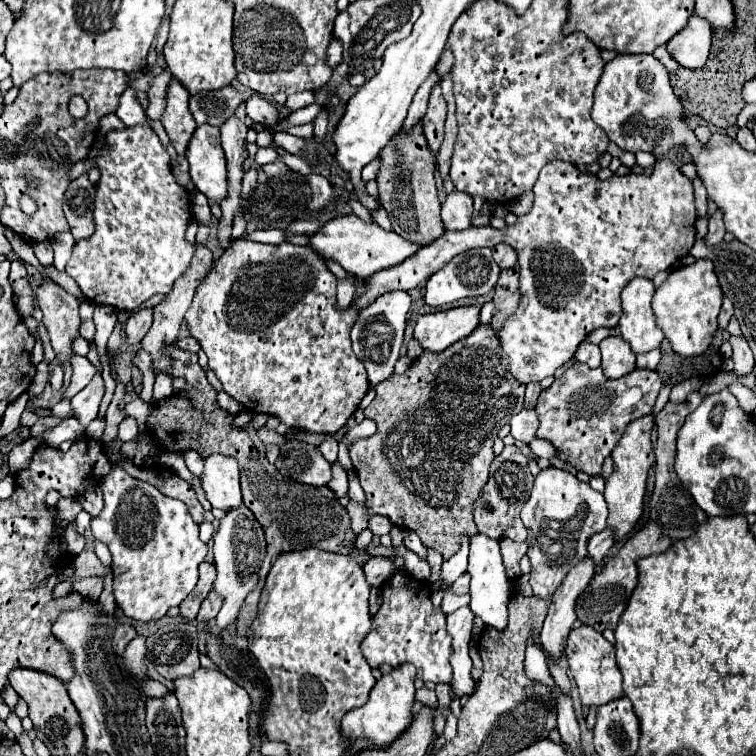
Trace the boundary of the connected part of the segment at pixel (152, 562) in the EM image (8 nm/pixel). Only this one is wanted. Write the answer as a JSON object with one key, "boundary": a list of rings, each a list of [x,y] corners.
{"boundary":[[[113,465],[109,475],[103,477],[103,511],[91,521],[91,533],[97,541],[103,541],[113,555],[113,593],[121,611],[137,621],[161,619],[167,609],[177,607],[197,585],[199,563],[205,561],[207,545],[199,539],[199,525],[193,521],[187,505],[173,497],[161,495],[161,491],[149,483],[131,477],[121,465]]]}

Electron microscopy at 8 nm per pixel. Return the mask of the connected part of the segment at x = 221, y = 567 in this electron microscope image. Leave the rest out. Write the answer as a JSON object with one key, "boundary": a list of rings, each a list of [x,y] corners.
{"boundary":[[[245,505],[237,509],[229,509],[225,517],[219,521],[219,529],[213,537],[213,555],[217,565],[217,577],[213,581],[213,589],[223,597],[223,607],[219,615],[215,617],[219,629],[227,629],[227,625],[235,625],[237,617],[241,613],[241,607],[245,605],[247,595],[257,587],[259,583],[259,569],[267,555],[267,541],[265,531],[261,529],[261,523],[245,509]]]}

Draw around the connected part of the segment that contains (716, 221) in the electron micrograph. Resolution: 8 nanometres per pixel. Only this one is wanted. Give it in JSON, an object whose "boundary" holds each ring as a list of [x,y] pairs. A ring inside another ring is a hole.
{"boundary":[[[715,211],[715,215],[709,219],[709,231],[705,235],[705,245],[717,245],[723,241],[725,235],[725,227],[723,227],[723,215],[719,211]]]}

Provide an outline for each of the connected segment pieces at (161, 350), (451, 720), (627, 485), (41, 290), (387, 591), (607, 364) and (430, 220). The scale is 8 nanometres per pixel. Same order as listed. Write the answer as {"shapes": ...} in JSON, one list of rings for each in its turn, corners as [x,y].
{"shapes":[[[[197,245],[197,251],[195,251],[195,257],[189,265],[189,269],[177,279],[177,283],[173,285],[173,291],[167,295],[167,299],[163,303],[159,303],[155,307],[155,315],[153,315],[153,325],[151,329],[145,333],[145,337],[141,339],[141,347],[151,353],[151,369],[155,375],[167,375],[171,377],[171,367],[173,367],[173,357],[169,355],[169,347],[173,347],[179,339],[179,333],[181,333],[181,325],[185,323],[185,311],[189,309],[193,297],[195,297],[195,291],[199,287],[199,283],[203,281],[203,277],[209,273],[211,269],[211,263],[213,263],[213,255],[207,247],[203,245]]],[[[449,711],[449,717],[447,717],[447,725],[445,725],[445,733],[435,741],[435,747],[433,747],[433,751],[437,751],[437,747],[439,745],[443,745],[443,741],[447,741],[447,739],[453,739],[455,737],[455,733],[457,733],[457,717]]],[[[652,415],[635,419],[633,425],[629,423],[629,427],[625,429],[621,441],[617,443],[617,449],[613,449],[613,453],[611,453],[613,461],[615,461],[615,471],[607,479],[603,495],[605,495],[607,507],[609,507],[607,525],[609,525],[609,529],[615,531],[615,541],[625,539],[635,529],[639,519],[643,517],[645,493],[647,493],[647,473],[649,473],[649,467],[655,461],[653,445],[651,445],[651,439],[649,439],[651,437],[651,427],[653,427]]],[[[43,279],[35,289],[37,303],[43,311],[43,323],[49,331],[51,345],[61,363],[71,363],[75,357],[73,341],[79,337],[79,301],[51,279]]],[[[397,571],[381,585],[381,607],[373,617],[369,635],[361,641],[361,651],[367,663],[377,669],[383,663],[397,667],[401,663],[413,663],[417,667],[417,679],[431,683],[449,683],[453,669],[449,665],[451,637],[445,629],[445,613],[431,603],[429,583],[421,583],[409,577],[405,571]]],[[[605,337],[599,343],[599,347],[601,347],[601,355],[603,355],[601,369],[603,369],[605,377],[617,379],[635,369],[635,355],[621,337]]],[[[421,123],[409,135],[397,133],[385,145],[385,149],[381,149],[381,169],[377,173],[379,201],[389,213],[393,231],[417,245],[429,245],[437,241],[441,233],[445,233],[445,227],[439,215],[441,203],[437,199],[433,173],[435,173],[435,159],[427,147],[427,139],[423,135]]]]}

